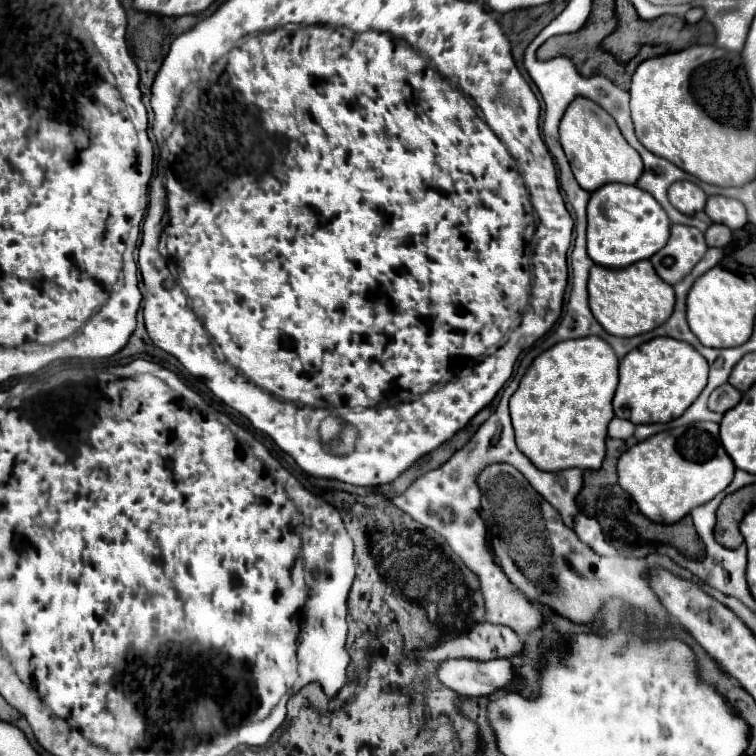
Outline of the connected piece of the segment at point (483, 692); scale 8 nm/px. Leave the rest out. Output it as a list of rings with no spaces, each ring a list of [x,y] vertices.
[[[448,658],[438,664],[436,678],[462,696],[488,696],[514,682],[514,670],[506,658],[494,658],[488,662]]]

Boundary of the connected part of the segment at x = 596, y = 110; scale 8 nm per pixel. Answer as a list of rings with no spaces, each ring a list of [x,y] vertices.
[[[578,96],[564,112],[560,120],[560,144],[564,154],[572,166],[576,182],[594,192],[596,188],[608,182],[622,182],[622,184],[636,184],[642,174],[642,158],[640,154],[626,142],[616,120],[596,102]]]

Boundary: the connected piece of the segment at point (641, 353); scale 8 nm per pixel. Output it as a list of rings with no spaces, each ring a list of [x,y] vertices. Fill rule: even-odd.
[[[654,338],[620,360],[620,384],[614,396],[614,414],[634,424],[670,422],[698,398],[708,380],[708,362],[682,340]]]

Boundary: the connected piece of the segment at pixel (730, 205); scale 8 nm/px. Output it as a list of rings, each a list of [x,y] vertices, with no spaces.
[[[710,196],[704,212],[712,218],[712,222],[724,222],[730,230],[738,230],[748,222],[744,204],[728,196]]]

